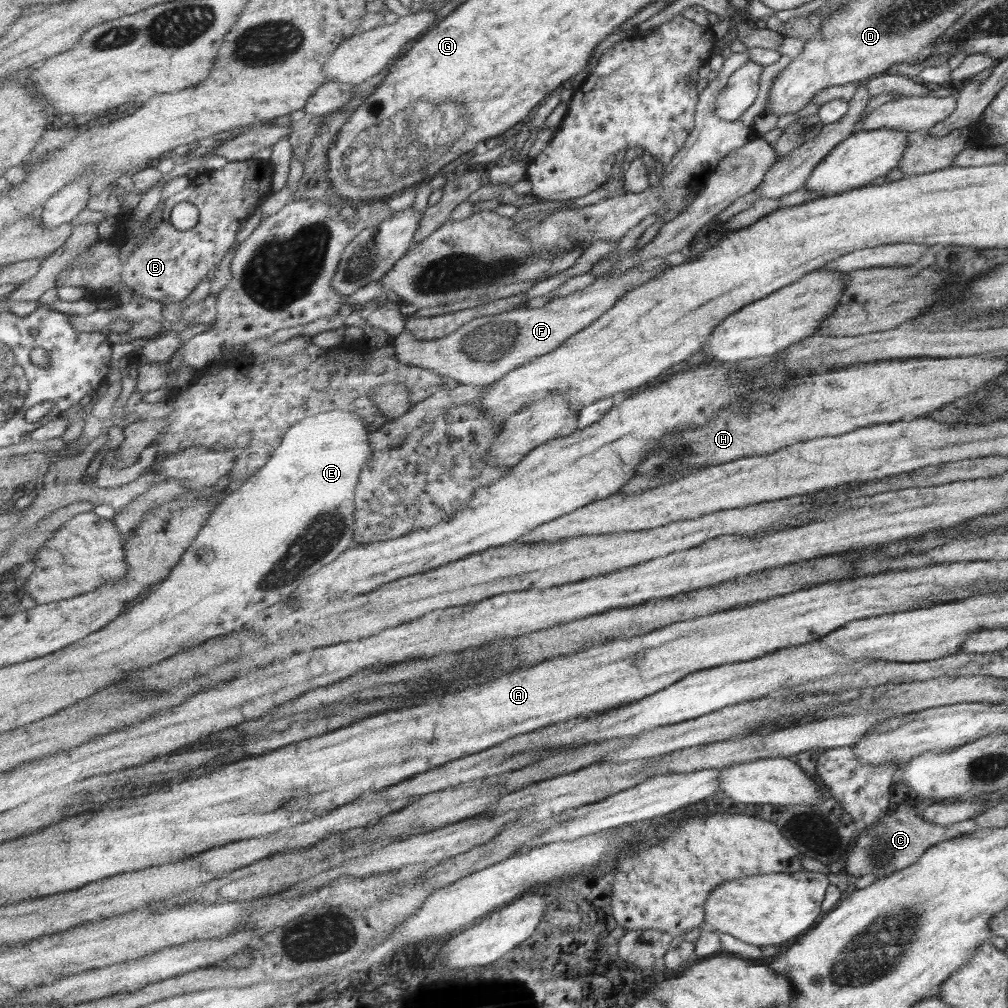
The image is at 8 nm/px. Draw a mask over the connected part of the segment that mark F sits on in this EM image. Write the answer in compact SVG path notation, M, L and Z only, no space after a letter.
M665 256L647 259L631 268L621 277L597 277L590 285L565 296L555 297L539 308L521 307L493 316L475 318L439 340L417 340L409 329L404 329L396 338L394 346L397 358L408 365L428 368L453 377L461 385L486 386L501 380L501 377L523 365L559 348L567 339L585 330L613 308L617 300L649 279L660 278L671 269Z

